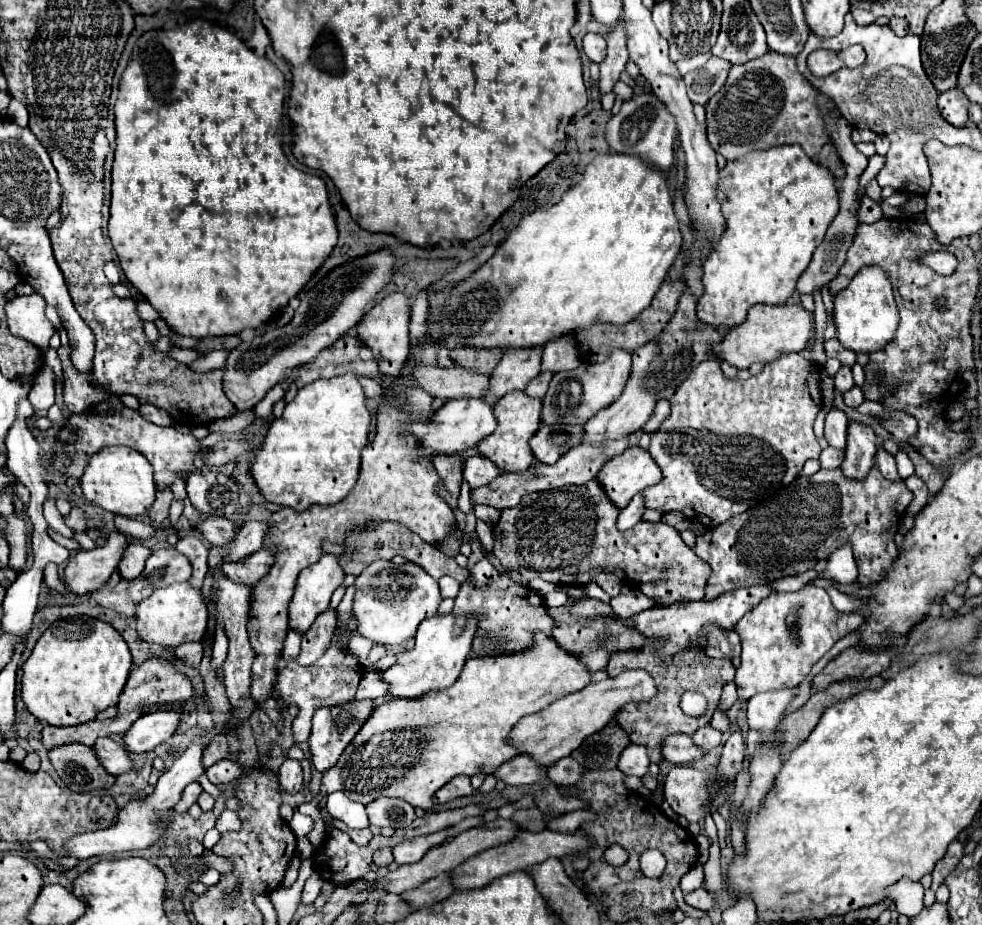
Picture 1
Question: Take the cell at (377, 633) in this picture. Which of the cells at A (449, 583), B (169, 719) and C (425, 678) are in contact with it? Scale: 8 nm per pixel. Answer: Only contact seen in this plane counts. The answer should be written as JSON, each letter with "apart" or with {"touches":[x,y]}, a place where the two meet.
{"A":{"touches":[439,589]},"B":"apart","C":{"touches":[422,621]}}

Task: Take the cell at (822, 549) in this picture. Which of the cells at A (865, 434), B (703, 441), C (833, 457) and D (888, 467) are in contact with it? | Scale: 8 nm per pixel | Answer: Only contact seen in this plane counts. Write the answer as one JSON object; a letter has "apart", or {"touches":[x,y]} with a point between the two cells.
{"A":{"touches":[856,478]},"B":{"touches":[729,518]},"C":{"touches":[830,469]},"D":{"touches":[884,477]}}

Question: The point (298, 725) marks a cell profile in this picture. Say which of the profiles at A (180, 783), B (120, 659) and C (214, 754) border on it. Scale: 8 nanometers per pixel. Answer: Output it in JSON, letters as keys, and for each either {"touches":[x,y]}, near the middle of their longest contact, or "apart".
{"A":"apart","B":"apart","C":"apart"}

